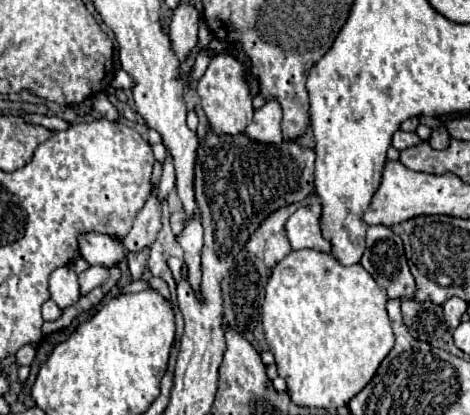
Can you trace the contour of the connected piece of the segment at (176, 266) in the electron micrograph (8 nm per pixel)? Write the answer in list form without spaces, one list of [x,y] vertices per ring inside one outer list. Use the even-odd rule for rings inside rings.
[[[168,256],[166,264],[168,264],[168,268],[172,270],[172,276],[174,276],[174,282],[178,284],[178,282],[182,280],[182,266],[184,266],[184,262],[182,262],[180,258],[176,258],[176,256]]]

